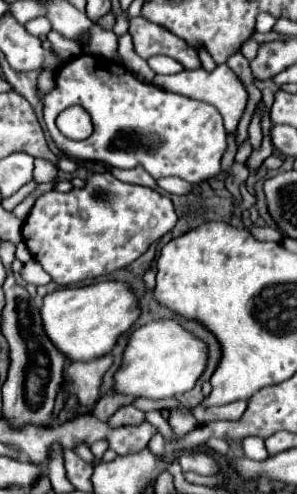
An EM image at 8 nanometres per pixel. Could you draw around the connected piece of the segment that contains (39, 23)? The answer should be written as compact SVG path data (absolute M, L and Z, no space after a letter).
M39 17L26 23L25 28L35 36L47 35L51 30L51 24L46 17Z

